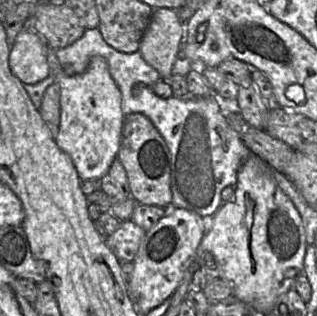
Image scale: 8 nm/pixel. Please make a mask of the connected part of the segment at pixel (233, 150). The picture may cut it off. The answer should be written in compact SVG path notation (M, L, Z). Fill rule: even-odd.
M98 28L86 30L84 35L70 46L56 49L56 56L60 64L62 66L72 66L76 74L85 72L91 58L97 55L105 58L109 66L109 72L121 91L124 114L126 116L132 113L144 114L163 136L171 155L172 205L177 208L191 210L202 217L214 216L221 208L226 206L226 188L232 185L239 185L240 187L241 168L247 157L252 154L251 150L229 125L217 101L216 94L192 99L178 97L164 99L158 97L153 92L153 86L162 79L158 71L143 59L140 52L123 53L108 45ZM139 83L145 84L145 87L140 95L135 97L133 88Z

